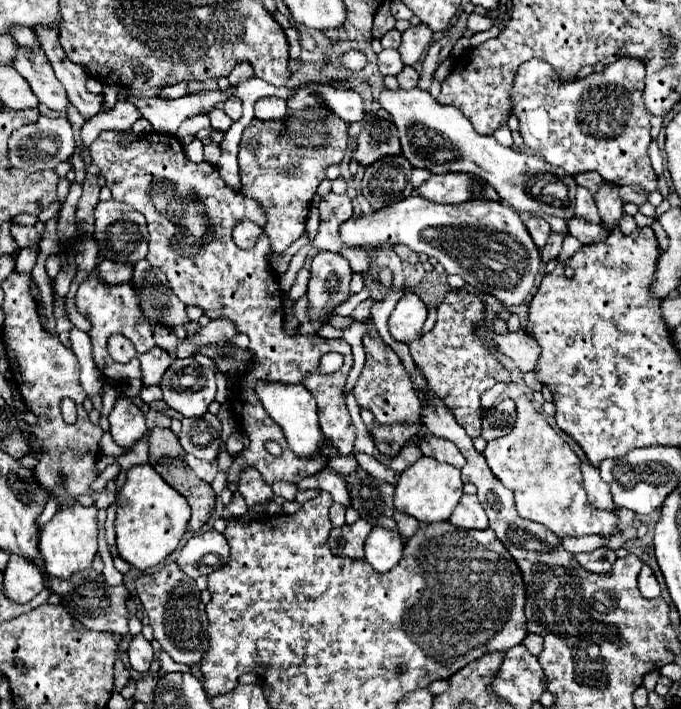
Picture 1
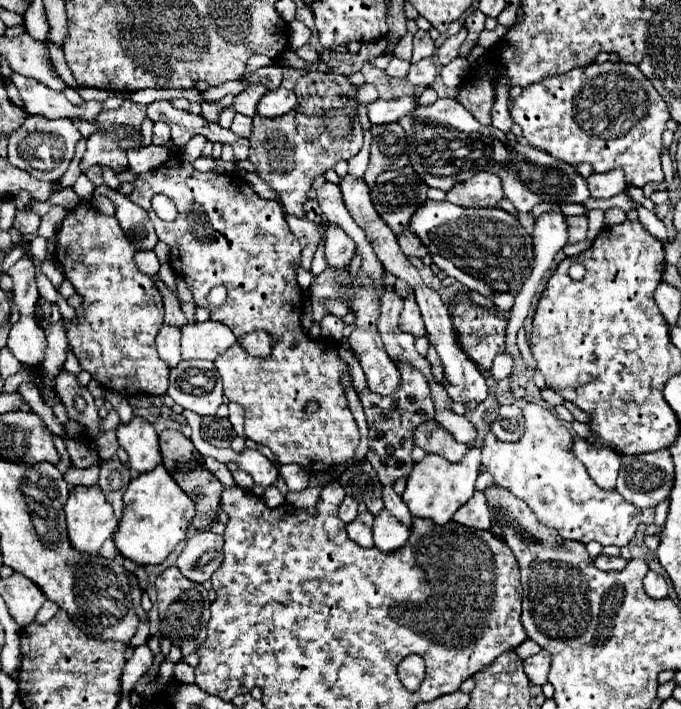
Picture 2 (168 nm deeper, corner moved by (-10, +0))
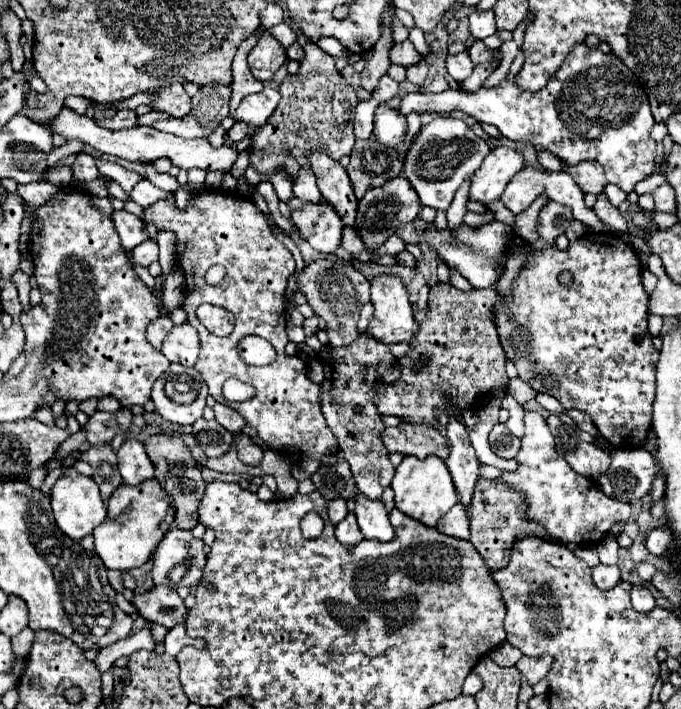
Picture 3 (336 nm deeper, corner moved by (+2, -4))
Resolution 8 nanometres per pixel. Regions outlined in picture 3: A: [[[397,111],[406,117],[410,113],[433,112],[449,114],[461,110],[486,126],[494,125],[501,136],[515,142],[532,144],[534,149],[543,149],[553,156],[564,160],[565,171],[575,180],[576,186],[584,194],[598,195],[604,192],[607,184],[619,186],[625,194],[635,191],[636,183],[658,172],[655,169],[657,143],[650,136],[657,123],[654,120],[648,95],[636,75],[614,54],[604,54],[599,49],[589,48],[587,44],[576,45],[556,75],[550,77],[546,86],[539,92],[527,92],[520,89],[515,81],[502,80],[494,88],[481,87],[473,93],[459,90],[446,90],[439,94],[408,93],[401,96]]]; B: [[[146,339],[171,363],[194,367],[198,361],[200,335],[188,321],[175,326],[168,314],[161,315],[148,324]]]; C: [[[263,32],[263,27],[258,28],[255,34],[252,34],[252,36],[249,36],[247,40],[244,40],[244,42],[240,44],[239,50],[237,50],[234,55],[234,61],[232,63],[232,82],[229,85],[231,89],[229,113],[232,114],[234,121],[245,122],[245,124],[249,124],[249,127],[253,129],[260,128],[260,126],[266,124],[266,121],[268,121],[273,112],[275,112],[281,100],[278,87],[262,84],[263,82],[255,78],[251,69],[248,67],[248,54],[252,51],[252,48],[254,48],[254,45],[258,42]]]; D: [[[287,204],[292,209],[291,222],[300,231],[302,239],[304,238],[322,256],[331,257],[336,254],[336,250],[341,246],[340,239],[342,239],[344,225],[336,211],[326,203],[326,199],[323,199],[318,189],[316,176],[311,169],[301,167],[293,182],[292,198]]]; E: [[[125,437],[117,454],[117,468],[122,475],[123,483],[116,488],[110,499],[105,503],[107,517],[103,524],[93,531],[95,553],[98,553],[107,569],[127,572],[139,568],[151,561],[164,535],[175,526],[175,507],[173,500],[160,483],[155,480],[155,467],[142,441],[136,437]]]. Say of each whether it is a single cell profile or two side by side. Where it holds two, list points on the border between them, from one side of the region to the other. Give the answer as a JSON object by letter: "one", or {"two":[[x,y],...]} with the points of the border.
{"A":{"two":[[567,165],[574,165],[585,160],[594,160],[603,169],[608,183]]},"B":{"two":[[174,324],[164,337],[161,349]]},"C":{"two":[[265,85],[259,91],[249,93],[231,113]]},"D":{"two":[[322,198],[319,203],[306,203],[300,209],[292,209]]},"E":{"two":[[154,478],[144,479],[134,484],[122,483]]}}

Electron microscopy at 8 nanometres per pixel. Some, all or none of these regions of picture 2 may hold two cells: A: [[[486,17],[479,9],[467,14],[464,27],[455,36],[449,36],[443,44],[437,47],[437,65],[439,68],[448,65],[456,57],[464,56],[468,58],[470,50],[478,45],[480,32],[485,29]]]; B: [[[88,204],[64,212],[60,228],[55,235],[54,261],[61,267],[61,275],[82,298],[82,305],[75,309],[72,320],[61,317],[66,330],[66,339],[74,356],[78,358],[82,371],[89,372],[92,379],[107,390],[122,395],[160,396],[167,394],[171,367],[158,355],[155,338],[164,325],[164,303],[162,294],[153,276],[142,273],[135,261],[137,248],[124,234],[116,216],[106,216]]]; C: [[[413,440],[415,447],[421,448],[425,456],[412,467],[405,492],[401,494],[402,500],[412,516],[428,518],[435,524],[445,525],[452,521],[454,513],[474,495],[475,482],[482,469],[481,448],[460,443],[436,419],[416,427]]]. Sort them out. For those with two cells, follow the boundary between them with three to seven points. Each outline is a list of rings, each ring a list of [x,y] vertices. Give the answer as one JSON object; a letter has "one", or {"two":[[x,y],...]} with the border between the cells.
{"A":{"two":[[464,26],[467,35],[460,44],[457,52],[459,54]]},"B":"one","C":{"two":[[469,447],[461,459],[456,461],[450,461],[436,453],[425,453]]}}

